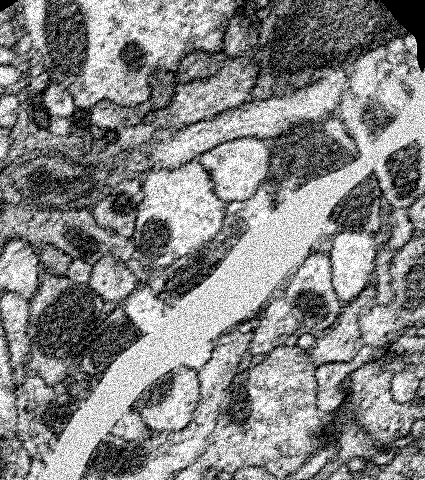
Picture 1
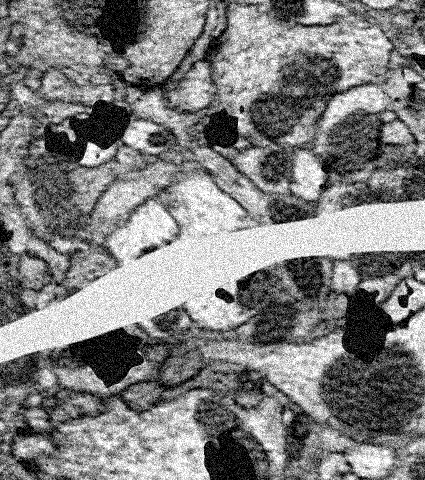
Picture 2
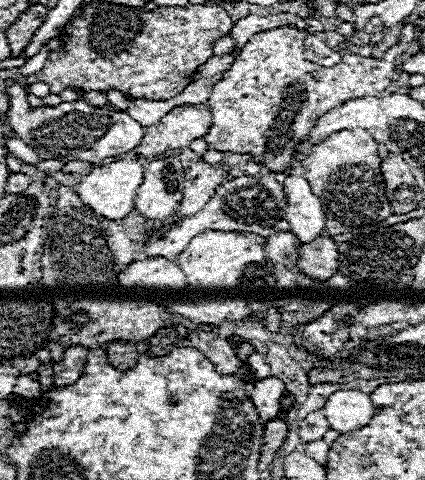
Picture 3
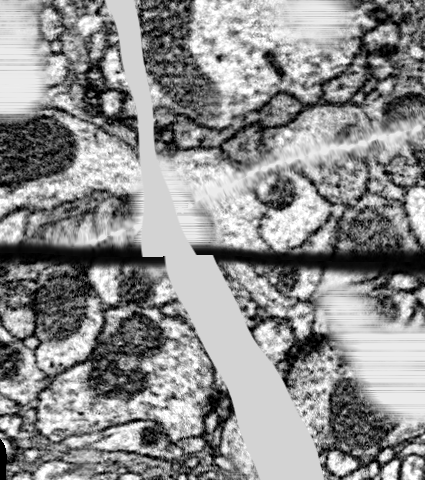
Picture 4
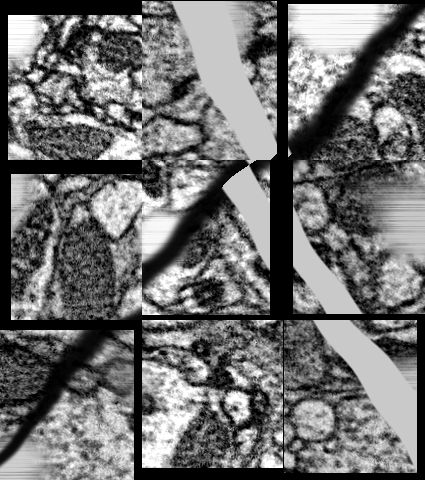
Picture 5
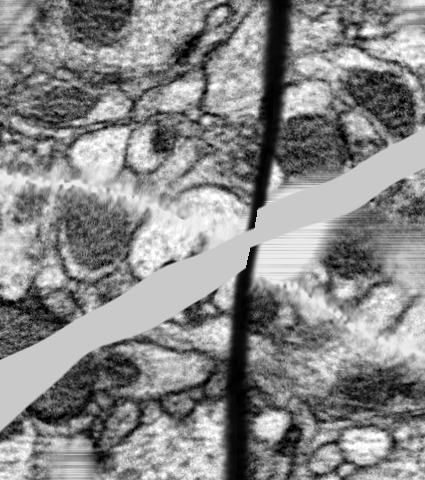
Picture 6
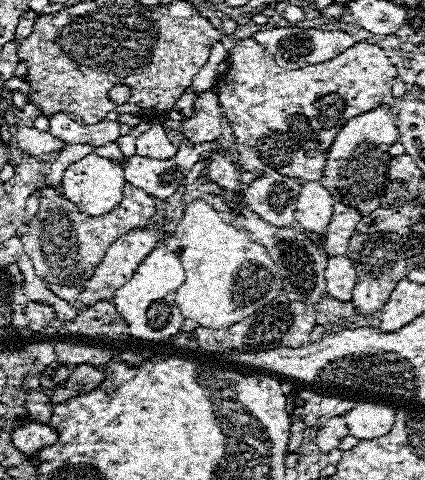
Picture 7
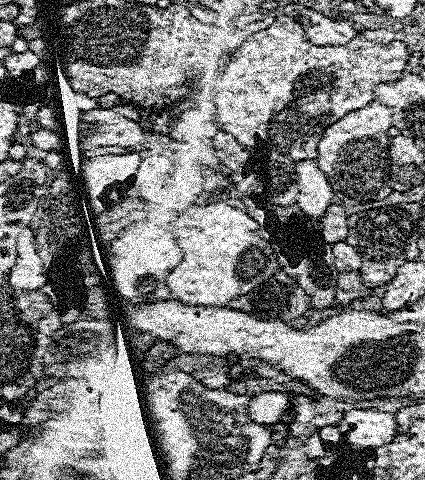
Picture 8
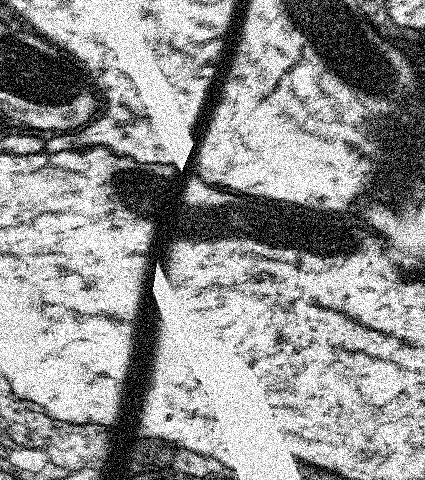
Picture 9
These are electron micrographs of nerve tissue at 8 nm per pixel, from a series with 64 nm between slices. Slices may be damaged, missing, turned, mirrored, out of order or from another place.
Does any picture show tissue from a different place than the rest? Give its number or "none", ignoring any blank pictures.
9

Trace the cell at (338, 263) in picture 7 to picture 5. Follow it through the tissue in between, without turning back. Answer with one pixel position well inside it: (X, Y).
(336, 238)

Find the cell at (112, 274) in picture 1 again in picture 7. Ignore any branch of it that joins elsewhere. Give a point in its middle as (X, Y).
(345, 222)

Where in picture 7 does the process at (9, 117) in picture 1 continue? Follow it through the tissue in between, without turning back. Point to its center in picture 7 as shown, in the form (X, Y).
(329, 437)

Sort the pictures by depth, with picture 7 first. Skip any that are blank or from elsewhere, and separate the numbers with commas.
7, 2, 4, 8, 6, 3, 5, 1

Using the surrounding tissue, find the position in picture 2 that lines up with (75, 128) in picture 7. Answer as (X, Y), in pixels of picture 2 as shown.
(68, 90)

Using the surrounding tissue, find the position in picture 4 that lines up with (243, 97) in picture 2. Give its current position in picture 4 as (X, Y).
(175, 350)

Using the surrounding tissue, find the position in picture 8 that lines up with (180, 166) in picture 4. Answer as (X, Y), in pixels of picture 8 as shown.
(228, 340)

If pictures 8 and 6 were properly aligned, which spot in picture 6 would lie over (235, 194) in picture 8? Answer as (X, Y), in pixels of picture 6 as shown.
(222, 174)

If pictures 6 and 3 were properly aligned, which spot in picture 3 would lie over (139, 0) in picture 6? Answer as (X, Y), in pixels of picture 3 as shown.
(151, 22)

